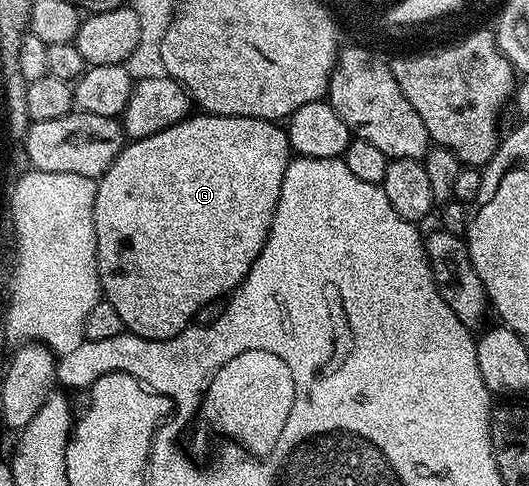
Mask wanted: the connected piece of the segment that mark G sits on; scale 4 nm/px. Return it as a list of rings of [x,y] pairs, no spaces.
[[[202,112],[201,117],[190,115],[184,121],[175,123],[171,127],[167,127],[163,131],[159,131],[155,135],[147,135],[147,139],[139,139],[138,141],[129,141],[125,148],[113,162],[111,167],[97,181],[97,194],[95,195],[95,207],[93,208],[93,222],[95,223],[95,239],[97,240],[97,270],[99,271],[99,279],[101,280],[101,292],[104,300],[111,303],[111,307],[115,307],[115,311],[119,311],[119,319],[123,319],[126,330],[135,335],[139,335],[143,339],[155,339],[162,341],[163,339],[171,339],[175,335],[179,335],[185,329],[188,329],[191,322],[196,318],[199,307],[203,307],[203,303],[211,303],[211,299],[216,297],[224,298],[226,295],[232,294],[233,290],[240,285],[244,277],[249,273],[249,268],[255,263],[255,259],[259,255],[259,251],[263,251],[263,247],[267,243],[267,235],[271,231],[271,223],[275,219],[275,207],[279,203],[279,191],[283,187],[283,175],[287,171],[291,160],[291,150],[289,148],[289,134],[284,128],[281,129],[280,124],[274,123],[272,120],[250,115],[247,117],[220,117],[214,113]]]

